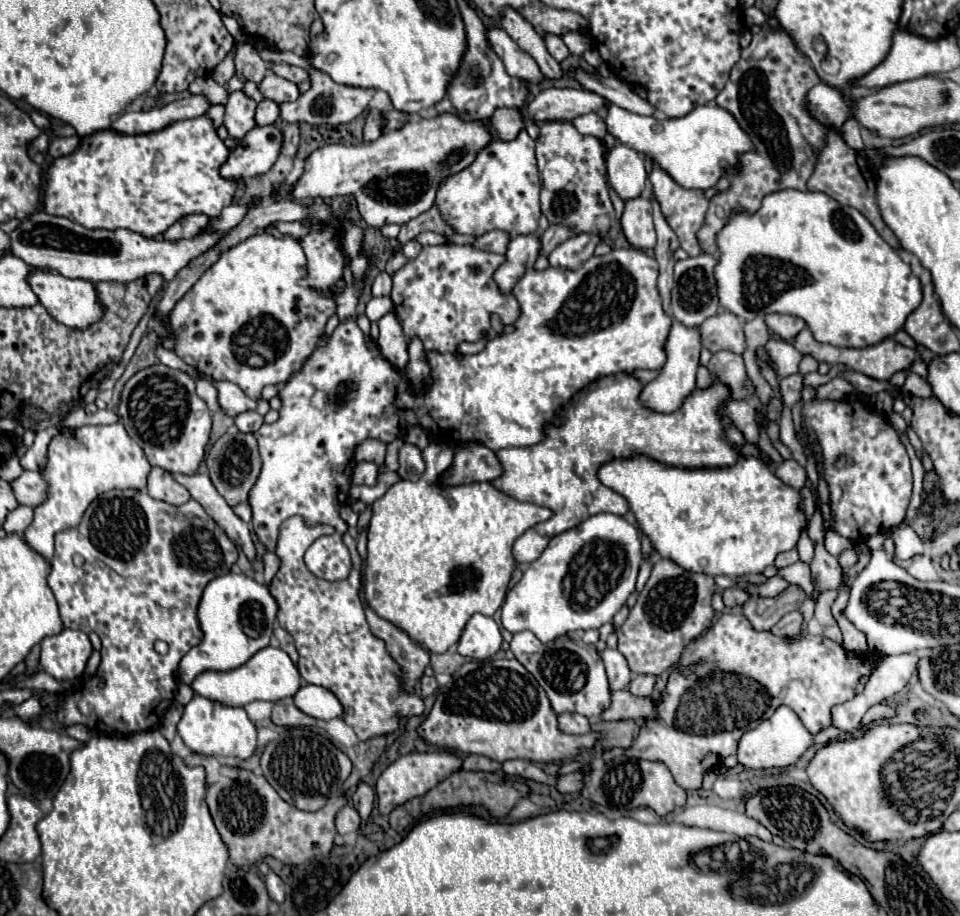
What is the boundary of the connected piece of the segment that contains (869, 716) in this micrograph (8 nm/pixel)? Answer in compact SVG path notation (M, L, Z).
M877 704L877 706L873 706L873 708L865 714L863 724L869 726L869 724L873 724L873 722L883 722L885 718L893 718L893 716L895 716L895 708L889 708L889 706L885 706L885 704Z

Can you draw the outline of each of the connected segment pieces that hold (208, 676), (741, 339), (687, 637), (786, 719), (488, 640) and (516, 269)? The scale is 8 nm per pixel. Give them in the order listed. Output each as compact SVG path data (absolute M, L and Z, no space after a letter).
M273 646L259 650L251 660L247 660L243 666L235 670L227 670L227 672L205 670L191 684L191 688L199 696L219 700L227 706L245 706L255 700L279 702L283 698L293 698L301 686L303 686L303 678L297 666L291 662L291 658L281 648L273 648Z
M719 312L713 318L707 318L701 326L701 342L711 352L729 350L735 354L745 352L745 334L743 324L737 316L731 316L731 312Z
M657 558L651 578L647 580L645 588L641 590L637 604L631 608L627 620L623 622L621 628L617 628L617 650L625 656L625 660L629 662L629 668L633 674L649 674L649 676L659 676L663 672L667 672L671 666L677 664L677 660L681 658L685 646L697 638L707 624L711 624L713 618L713 608L711 608L711 594L715 592L715 582L711 576L707 574L693 574L683 570L679 564L675 564L673 560L667 558Z
M781 706L775 710L775 714L771 718L763 720L757 728L743 734L743 738L739 742L737 758L745 768L751 768L751 770L787 768L787 766L793 766L805 754L805 750L809 746L813 746L811 732L807 732L807 728L803 728L803 722L799 720L799 716L795 716L795 712L791 708Z
M473 614L467 622L457 652L473 660L487 660L501 650L503 636L499 624L491 616Z
M515 236L507 248L507 260L495 272L495 282L501 292L511 292L515 282L529 270L541 254L541 236Z

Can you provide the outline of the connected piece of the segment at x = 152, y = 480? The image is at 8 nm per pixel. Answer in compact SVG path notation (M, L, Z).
M163 468L151 470L151 474L147 478L147 490L149 490L149 496L153 496L155 500L163 500L173 506L179 506L179 504L185 504L187 500L191 500L191 494L181 484L177 484L171 478L171 474Z

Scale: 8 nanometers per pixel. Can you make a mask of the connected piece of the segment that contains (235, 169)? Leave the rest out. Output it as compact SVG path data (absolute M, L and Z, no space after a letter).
M255 126L237 148L231 152L227 164L221 166L225 178L241 180L245 176L255 176L267 172L283 146L283 132L275 126Z

